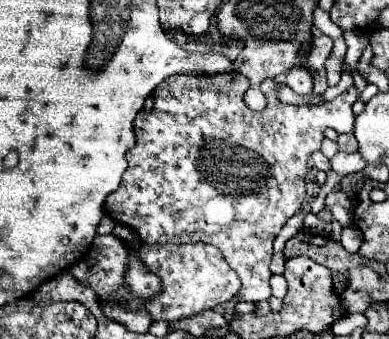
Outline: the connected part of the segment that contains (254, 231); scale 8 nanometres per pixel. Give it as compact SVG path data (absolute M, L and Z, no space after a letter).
M229 71L229 73L217 73L217 75L189 75L189 73L179 73L179 75L171 75L167 79L163 79L155 91L153 91L153 109L149 113L145 111L139 111L137 113L137 119L135 119L135 137L137 137L137 143L133 149L127 151L127 161L129 161L129 167L125 169L125 175L123 175L123 181L119 185L119 189L115 193L111 193L107 199L105 199L105 211L107 215L137 231L137 235L141 237L143 243L209 243L209 245L215 245L223 257L227 259L227 263L233 267L233 271L239 275L241 279L241 291L239 291L239 299L241 301L263 301L263 299L269 299L271 297L271 287L269 287L269 277L271 277L271 271L269 271L269 263L271 263L271 257L273 257L273 241L275 237L279 235L281 227L287 223L289 217L293 217L303 201L305 201L305 173L307 173L307 159L313 151L319 151L324 136L324 131L327 127L331 129L337 129L337 133L353 133L353 123L355 123L355 115L351 111L353 103L357 101L359 97L359 89L357 87L349 87L345 93L341 93L339 97L335 97L333 101L329 103L323 103L323 105L287 105L287 103L281 103L277 93L279 93L279 83L275 79L265 79L263 81L263 95L267 97L267 109L263 113L253 113L245 107L243 103L243 93L249 89L249 81L243 77L243 75L237 75L235 71Z

